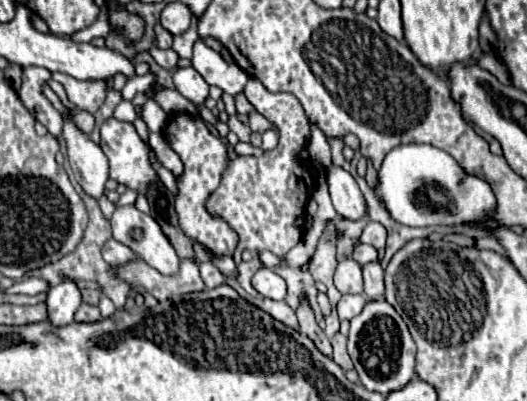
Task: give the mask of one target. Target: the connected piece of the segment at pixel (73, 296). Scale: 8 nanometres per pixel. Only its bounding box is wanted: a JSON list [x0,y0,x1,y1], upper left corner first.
[48,281,82,325]

